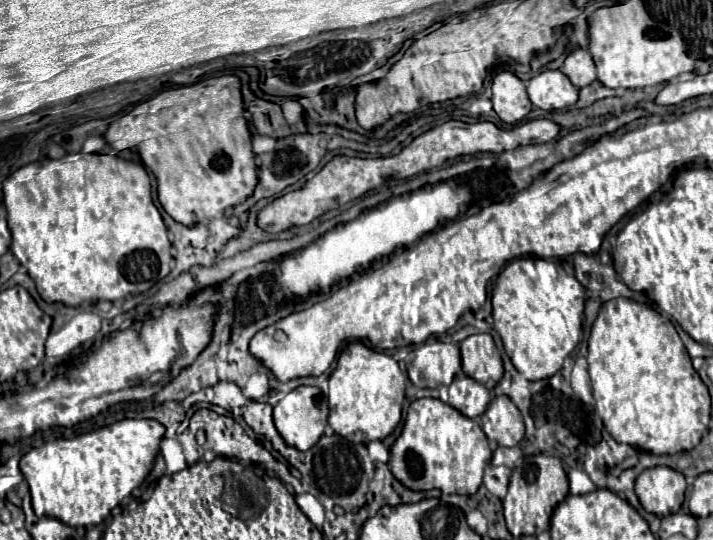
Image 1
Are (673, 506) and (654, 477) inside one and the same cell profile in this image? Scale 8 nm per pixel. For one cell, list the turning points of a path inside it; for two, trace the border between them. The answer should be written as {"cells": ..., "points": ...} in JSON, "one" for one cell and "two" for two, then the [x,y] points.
{"cells":"one","points":[[662,492]]}

